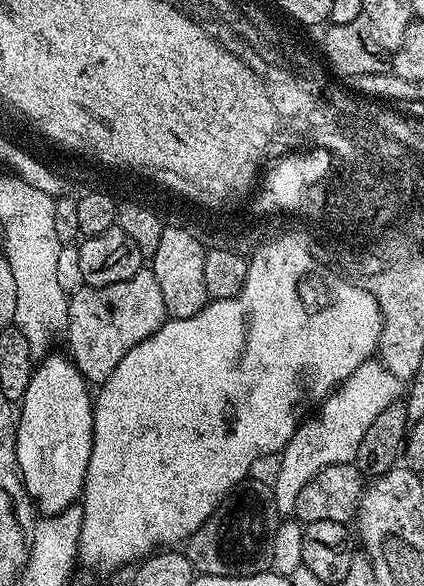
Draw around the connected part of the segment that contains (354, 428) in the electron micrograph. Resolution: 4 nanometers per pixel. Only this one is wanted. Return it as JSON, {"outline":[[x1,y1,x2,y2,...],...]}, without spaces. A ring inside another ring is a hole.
{"outline":[[378,358,367,359,345,381,339,384,322,403,318,404,315,416,304,418,287,443,279,468,275,471,275,508,280,516,294,516,297,495,321,469,338,463,354,463,357,457,357,445,361,445,361,437,365,437,369,425,389,405,400,402,405,387,400,379,393,377,389,369]]}

